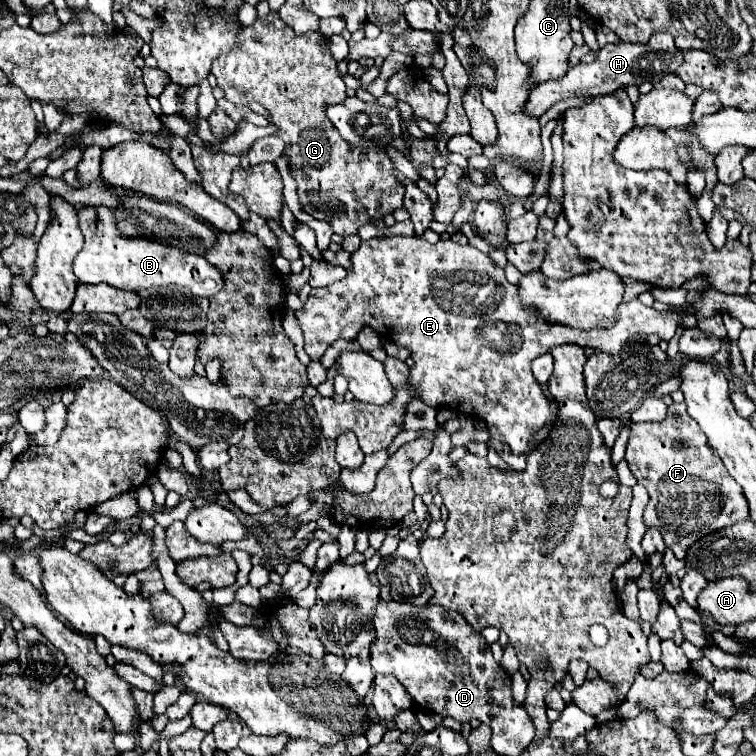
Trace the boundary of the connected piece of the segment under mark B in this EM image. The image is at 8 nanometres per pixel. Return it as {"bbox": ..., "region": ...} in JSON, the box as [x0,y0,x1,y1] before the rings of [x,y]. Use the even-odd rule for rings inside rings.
{"bbox":[73,206,223,296],"region":[[[87,206],[77,212],[81,232],[85,236],[83,250],[73,260],[73,272],[83,284],[109,284],[121,290],[139,290],[153,286],[179,284],[189,288],[195,296],[215,296],[223,288],[221,272],[207,264],[203,256],[183,252],[175,246],[161,244],[149,238],[131,238],[119,232],[115,214],[105,206]]]}

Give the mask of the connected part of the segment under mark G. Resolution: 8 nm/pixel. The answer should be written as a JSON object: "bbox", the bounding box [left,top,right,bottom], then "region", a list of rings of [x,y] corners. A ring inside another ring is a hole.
{"bbox":[211,12,403,236],"region":[[[271,12],[267,18],[257,18],[251,26],[243,28],[235,48],[215,60],[211,72],[217,78],[217,86],[223,88],[225,98],[237,106],[245,106],[251,102],[261,104],[269,112],[269,124],[277,126],[275,136],[285,142],[283,154],[289,158],[291,176],[297,182],[297,196],[301,208],[317,220],[325,220],[333,228],[335,234],[351,236],[357,234],[363,224],[373,218],[383,218],[393,210],[403,206],[403,184],[395,178],[395,166],[383,146],[379,148],[357,148],[345,142],[335,126],[325,116],[327,104],[339,104],[347,98],[345,84],[339,78],[337,64],[331,58],[327,40],[319,32],[307,32],[305,36],[297,36],[289,24],[285,24],[277,12]]]}

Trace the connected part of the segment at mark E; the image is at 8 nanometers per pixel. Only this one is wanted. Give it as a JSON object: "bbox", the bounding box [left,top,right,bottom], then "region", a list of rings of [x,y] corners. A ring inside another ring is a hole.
{"bbox":[295,238,681,456],"region":[[[371,238],[361,242],[359,250],[351,254],[353,268],[347,272],[347,278],[335,282],[325,288],[313,288],[309,300],[305,302],[303,310],[295,312],[297,324],[305,336],[305,352],[311,360],[319,360],[325,350],[335,340],[355,340],[359,330],[369,324],[383,340],[395,342],[411,350],[411,358],[415,366],[411,368],[407,388],[395,390],[395,400],[385,406],[363,404],[359,400],[351,402],[333,402],[333,398],[313,396],[311,404],[317,410],[321,420],[323,436],[337,438],[345,430],[353,430],[361,450],[369,456],[373,452],[385,450],[391,440],[403,430],[403,418],[407,412],[407,404],[413,398],[413,388],[417,390],[419,398],[433,408],[449,408],[459,414],[469,414],[477,420],[483,420],[491,432],[489,446],[493,446],[499,454],[503,452],[505,444],[511,448],[513,454],[525,454],[529,438],[539,432],[551,418],[551,402],[542,386],[531,372],[531,362],[551,352],[551,348],[561,344],[577,344],[583,348],[603,350],[603,352],[617,352],[623,344],[631,340],[635,334],[659,334],[661,340],[671,340],[675,336],[677,326],[681,324],[681,317],[675,312],[658,312],[652,307],[643,305],[639,300],[627,302],[619,306],[617,320],[613,328],[593,328],[593,330],[579,330],[567,328],[563,324],[547,324],[539,320],[539,314],[527,310],[521,304],[517,294],[519,288],[509,284],[503,268],[499,268],[489,254],[473,248],[471,244],[461,246],[453,240],[441,240],[439,244],[429,244],[423,238]]]}

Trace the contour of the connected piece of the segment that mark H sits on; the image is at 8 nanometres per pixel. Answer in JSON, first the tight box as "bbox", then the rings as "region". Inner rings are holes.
{"bbox":[525,32,683,116],"region":[[[665,32],[653,34],[651,40],[647,44],[625,44],[625,42],[617,42],[617,44],[607,44],[597,58],[591,64],[577,64],[573,68],[567,70],[567,74],[563,78],[557,80],[547,80],[543,84],[537,84],[531,90],[531,96],[525,104],[527,114],[531,116],[541,116],[543,112],[547,112],[555,102],[565,100],[569,96],[583,96],[583,94],[607,94],[607,92],[615,92],[619,86],[629,86],[629,84],[643,84],[643,82],[659,82],[659,74],[665,74],[665,68],[669,70],[671,66],[677,66],[683,62],[683,54],[681,50],[675,46],[673,38]]]}

